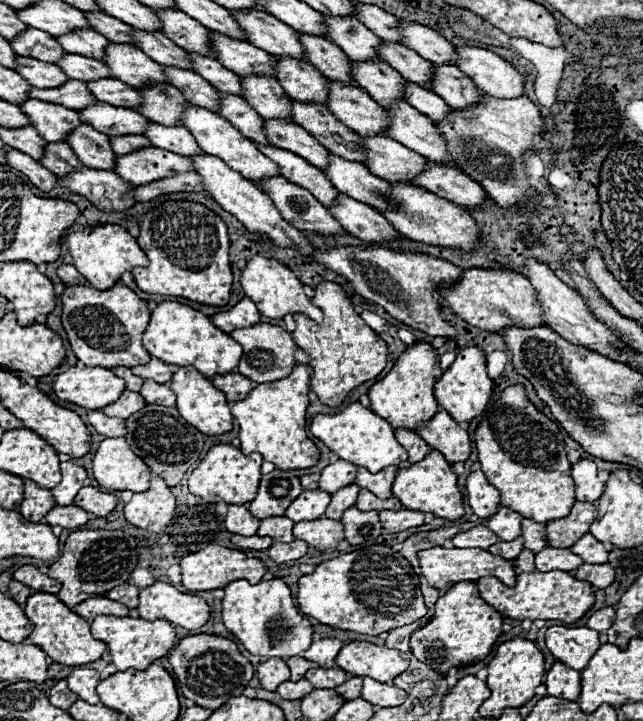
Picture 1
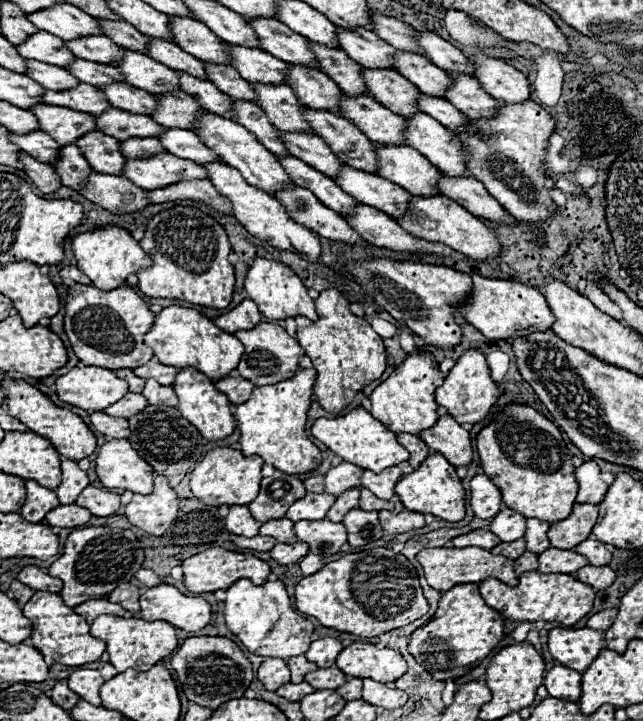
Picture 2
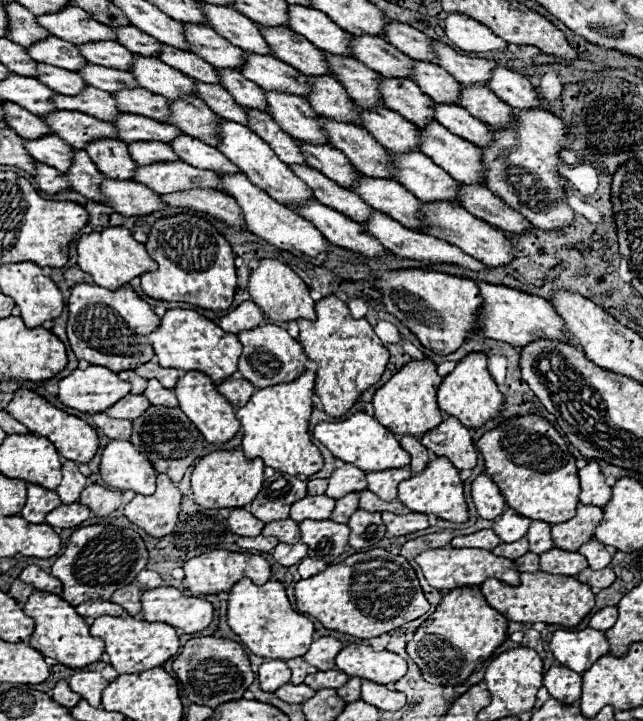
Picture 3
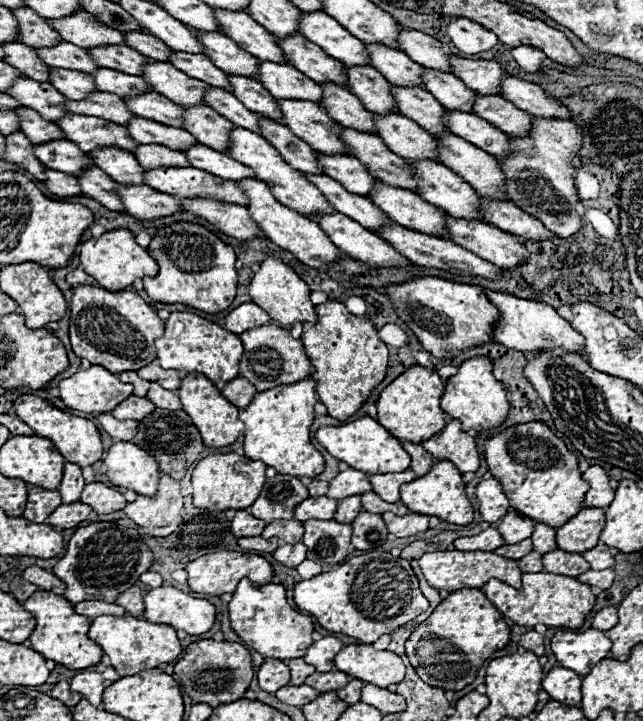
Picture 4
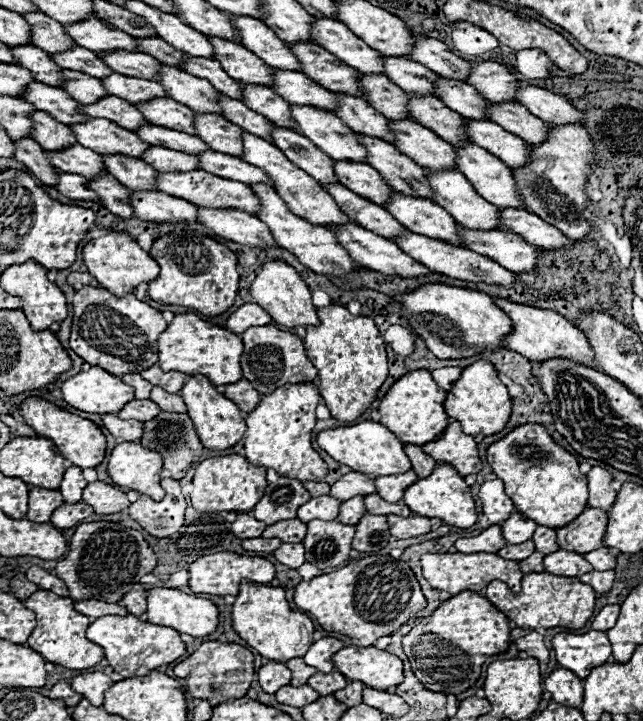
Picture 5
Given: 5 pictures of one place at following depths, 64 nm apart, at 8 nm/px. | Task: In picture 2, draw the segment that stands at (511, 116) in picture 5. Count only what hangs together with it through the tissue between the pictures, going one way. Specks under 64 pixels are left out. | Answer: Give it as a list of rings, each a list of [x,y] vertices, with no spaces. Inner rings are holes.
[[[448,72],[450,80],[452,80],[452,88],[446,92],[446,100],[450,100],[458,110],[462,110],[464,114],[468,114],[470,118],[478,118],[478,116],[494,116],[494,108],[498,108],[498,100],[494,100],[476,78],[470,76],[452,76]]]

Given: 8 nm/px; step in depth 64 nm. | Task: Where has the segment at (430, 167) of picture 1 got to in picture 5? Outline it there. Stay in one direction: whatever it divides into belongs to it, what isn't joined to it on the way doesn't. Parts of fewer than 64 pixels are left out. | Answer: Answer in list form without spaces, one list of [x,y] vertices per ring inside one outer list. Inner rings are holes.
[[[504,208],[502,210],[502,224],[512,230],[514,234],[522,236],[526,242],[550,250],[550,248],[572,248],[574,240],[564,236],[558,228],[552,224],[546,224],[542,218],[534,216],[532,212],[526,210],[514,210],[514,208]]]

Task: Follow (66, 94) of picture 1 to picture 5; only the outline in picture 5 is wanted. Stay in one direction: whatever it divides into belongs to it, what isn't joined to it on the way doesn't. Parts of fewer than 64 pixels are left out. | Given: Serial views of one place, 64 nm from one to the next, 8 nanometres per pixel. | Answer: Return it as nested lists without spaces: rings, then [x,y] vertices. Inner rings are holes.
[[[108,96],[104,100],[98,100],[96,104],[82,106],[82,112],[86,112],[88,116],[102,116],[106,120],[114,120],[114,124],[122,124],[122,128],[130,130],[148,124],[148,120],[144,120],[144,114],[134,104],[118,96]]]

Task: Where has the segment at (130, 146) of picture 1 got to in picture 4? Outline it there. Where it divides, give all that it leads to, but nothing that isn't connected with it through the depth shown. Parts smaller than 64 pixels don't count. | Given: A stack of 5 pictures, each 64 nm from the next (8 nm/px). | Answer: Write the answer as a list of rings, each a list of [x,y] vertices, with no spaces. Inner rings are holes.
[[[160,144],[138,146],[134,156],[142,164],[142,168],[160,168],[162,164],[174,164],[174,168],[188,168],[190,166],[184,152],[170,150],[170,148],[160,146]]]

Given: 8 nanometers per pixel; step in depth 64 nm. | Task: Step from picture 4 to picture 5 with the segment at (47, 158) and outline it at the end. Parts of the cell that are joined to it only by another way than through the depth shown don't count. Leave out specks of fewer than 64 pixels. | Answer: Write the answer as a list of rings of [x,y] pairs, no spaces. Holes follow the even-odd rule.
[[[80,144],[70,146],[62,152],[48,152],[48,158],[52,160],[54,168],[58,168],[60,172],[86,176],[88,180],[92,180],[94,176],[108,174],[106,166],[102,164],[102,156]]]

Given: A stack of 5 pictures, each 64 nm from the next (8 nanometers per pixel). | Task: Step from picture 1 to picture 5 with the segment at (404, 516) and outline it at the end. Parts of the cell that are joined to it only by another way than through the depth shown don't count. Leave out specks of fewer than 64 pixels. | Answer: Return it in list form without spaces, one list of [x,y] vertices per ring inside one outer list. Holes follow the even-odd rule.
[[[390,514],[388,516],[388,524],[390,524],[390,534],[398,540],[406,540],[406,538],[416,538],[420,534],[428,534],[430,532],[430,518],[426,516],[408,516],[408,518],[400,518]]]

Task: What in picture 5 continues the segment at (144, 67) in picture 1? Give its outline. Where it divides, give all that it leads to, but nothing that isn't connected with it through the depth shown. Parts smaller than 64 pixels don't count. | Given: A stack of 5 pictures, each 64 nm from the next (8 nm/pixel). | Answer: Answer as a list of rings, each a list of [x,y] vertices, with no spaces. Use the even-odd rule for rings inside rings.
[[[164,66],[160,84],[166,88],[168,96],[188,104],[194,112],[218,112],[222,114],[222,108],[218,104],[218,90],[210,86],[208,80],[190,76],[184,70]]]

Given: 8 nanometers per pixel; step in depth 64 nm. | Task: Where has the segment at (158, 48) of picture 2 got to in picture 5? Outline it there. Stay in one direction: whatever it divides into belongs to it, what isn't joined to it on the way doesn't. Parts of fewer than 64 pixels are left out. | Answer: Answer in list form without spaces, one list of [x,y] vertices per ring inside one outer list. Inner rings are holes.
[[[188,56],[186,64],[184,64],[184,70],[190,72],[190,74],[194,74],[194,76],[198,76],[198,78],[208,80],[218,92],[222,92],[226,96],[234,96],[234,100],[242,100],[244,102],[240,84],[234,78],[230,78],[216,60]]]

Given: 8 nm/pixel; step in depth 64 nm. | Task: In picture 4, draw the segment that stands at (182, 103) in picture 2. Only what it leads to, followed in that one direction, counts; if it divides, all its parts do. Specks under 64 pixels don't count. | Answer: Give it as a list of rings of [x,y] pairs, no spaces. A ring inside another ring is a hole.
[[[192,106],[184,112],[186,124],[184,128],[198,138],[200,144],[214,148],[218,152],[228,152],[230,148],[230,132],[236,128],[230,120],[220,116],[208,106]]]

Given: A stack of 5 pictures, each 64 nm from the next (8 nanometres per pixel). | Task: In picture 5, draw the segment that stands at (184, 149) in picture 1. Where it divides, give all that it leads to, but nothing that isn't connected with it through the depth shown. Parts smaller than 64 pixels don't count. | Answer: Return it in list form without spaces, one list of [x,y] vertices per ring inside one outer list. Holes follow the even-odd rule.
[[[202,152],[202,154],[198,154],[198,158],[200,158],[200,168],[206,172],[212,172],[216,176],[236,180],[236,182],[242,182],[246,186],[270,184],[274,188],[274,182],[266,174],[262,174],[260,168],[246,164],[240,158],[218,154],[218,152]]]

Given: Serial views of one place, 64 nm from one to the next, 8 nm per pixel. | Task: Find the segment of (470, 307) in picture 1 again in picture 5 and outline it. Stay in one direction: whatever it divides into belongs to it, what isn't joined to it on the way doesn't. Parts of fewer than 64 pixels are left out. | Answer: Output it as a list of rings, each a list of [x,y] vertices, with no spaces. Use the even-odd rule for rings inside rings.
[[[496,298],[496,304],[514,322],[512,334],[504,338],[504,348],[522,354],[532,364],[538,364],[538,362],[550,360],[550,358],[566,358],[566,360],[578,360],[578,364],[586,364],[588,368],[598,368],[596,360],[594,360],[594,352],[592,352],[584,332],[578,326],[574,326],[570,320],[560,316],[558,312],[540,310],[540,308],[532,308],[532,306],[524,306],[524,304],[514,304],[514,302],[502,300],[502,298]]]

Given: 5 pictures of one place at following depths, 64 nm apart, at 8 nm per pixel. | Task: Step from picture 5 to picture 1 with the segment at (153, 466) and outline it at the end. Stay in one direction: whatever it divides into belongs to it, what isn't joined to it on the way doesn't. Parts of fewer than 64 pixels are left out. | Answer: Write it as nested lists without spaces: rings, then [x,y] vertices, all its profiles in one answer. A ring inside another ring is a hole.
[[[106,438],[94,456],[94,478],[108,490],[146,492],[152,472],[130,450],[126,438]]]

